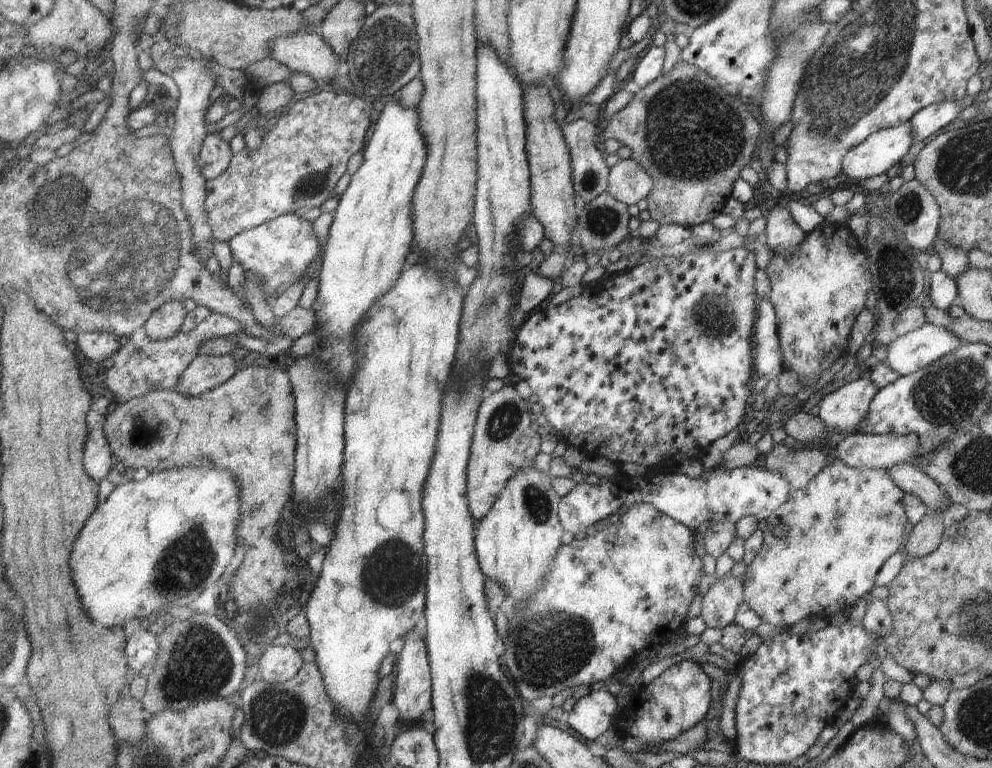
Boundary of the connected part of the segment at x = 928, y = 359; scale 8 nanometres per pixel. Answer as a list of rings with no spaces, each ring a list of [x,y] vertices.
[[[926,323],[922,328],[894,339],[887,346],[887,358],[883,363],[899,376],[904,376],[926,368],[934,360],[954,352],[963,344],[950,330]]]

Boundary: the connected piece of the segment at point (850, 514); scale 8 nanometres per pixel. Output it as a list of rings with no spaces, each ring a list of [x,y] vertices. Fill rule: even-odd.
[[[829,460],[823,467],[818,476],[814,477],[814,480],[808,484],[808,488],[801,490],[794,490],[790,492],[790,500],[786,501],[786,504],[782,504],[778,510],[770,513],[770,516],[765,520],[768,526],[767,529],[763,530],[762,536],[764,542],[762,543],[762,548],[760,552],[756,554],[754,562],[747,566],[744,573],[743,579],[745,581],[745,596],[744,603],[746,606],[750,607],[764,622],[769,622],[774,624],[774,626],[781,628],[790,628],[796,622],[804,620],[807,616],[818,616],[820,618],[830,618],[836,612],[846,611],[851,608],[860,600],[860,598],[867,598],[872,589],[875,588],[875,578],[880,568],[884,566],[884,562],[890,558],[894,553],[897,553],[902,545],[905,544],[906,532],[906,513],[904,512],[904,492],[900,492],[900,488],[892,482],[890,476],[886,469],[870,469],[866,470],[856,470],[856,468],[848,468],[846,464],[842,464],[840,460]],[[777,524],[784,524],[788,526],[788,534],[781,539],[774,537],[772,535],[772,529]]]

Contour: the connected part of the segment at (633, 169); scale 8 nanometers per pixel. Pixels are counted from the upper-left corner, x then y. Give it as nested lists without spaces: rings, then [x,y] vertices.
[[[622,159],[610,174],[610,190],[614,196],[634,206],[648,199],[654,190],[654,177],[636,159]]]

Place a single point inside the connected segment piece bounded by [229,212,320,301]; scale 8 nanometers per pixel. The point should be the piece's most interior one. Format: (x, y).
(280, 251)

